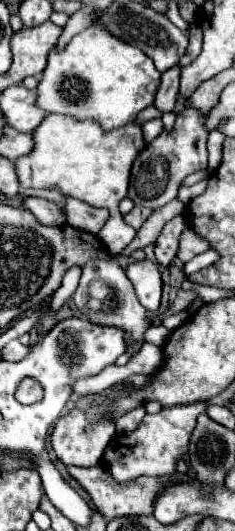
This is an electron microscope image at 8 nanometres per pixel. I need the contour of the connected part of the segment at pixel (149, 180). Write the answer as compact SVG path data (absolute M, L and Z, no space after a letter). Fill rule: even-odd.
M186 108L186 110L178 112L172 132L164 130L156 140L150 142L150 146L146 146L146 150L138 156L138 160L132 166L128 198L134 204L140 204L140 206L146 206L152 210L160 208L176 198L178 188L182 186L182 180L188 174L206 170L206 166L208 166L208 150L206 150L208 130L204 126L204 120L206 118L200 118L198 110Z

